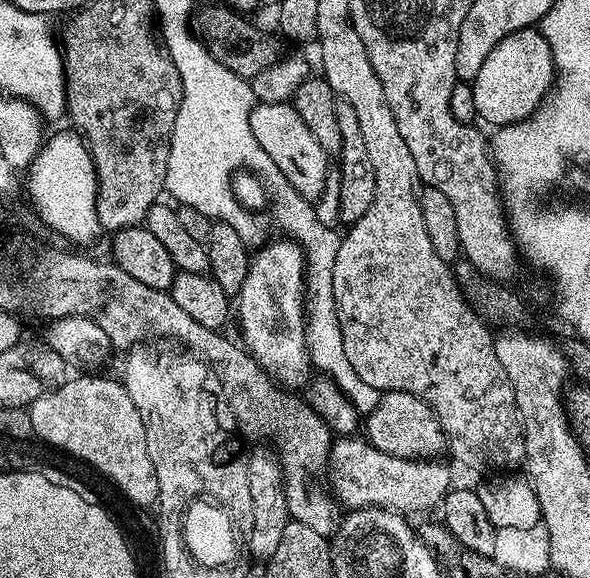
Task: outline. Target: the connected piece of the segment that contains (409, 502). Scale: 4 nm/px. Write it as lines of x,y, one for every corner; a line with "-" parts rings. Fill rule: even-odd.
341,435
334,440
333,449
329,453
328,480
331,482
331,492
342,506
350,510
376,507
392,509
394,513
410,515
409,513
425,513
428,509
436,510
449,494
449,469
441,459
403,459
395,455
387,455
379,451
368,441
357,435

